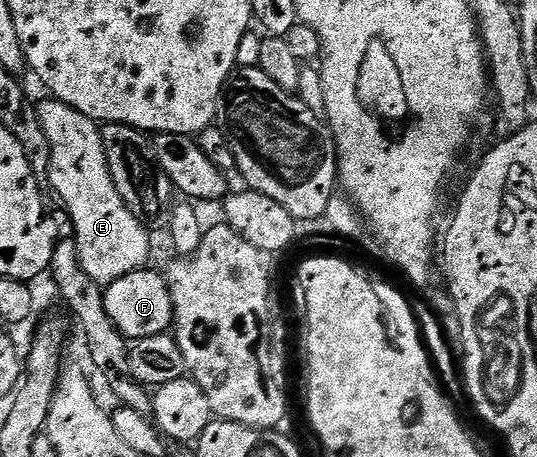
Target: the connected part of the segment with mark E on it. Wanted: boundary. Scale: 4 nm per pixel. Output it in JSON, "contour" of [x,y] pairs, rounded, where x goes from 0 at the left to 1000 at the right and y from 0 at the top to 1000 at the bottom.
{"contour":[[[89,214],[80,230],[73,230],[74,265],[78,267],[78,284],[86,284],[86,302],[93,311],[93,398],[97,400],[99,422],[119,444],[119,455],[127,462],[127,473],[134,479],[134,499],[138,519],[145,538],[145,565],[151,567],[153,589],[160,600],[188,626],[199,626],[214,617],[220,608],[235,608],[235,600],[250,600],[263,593],[270,584],[268,578],[276,569],[276,558],[283,551],[283,525],[276,519],[277,501],[263,481],[250,477],[246,462],[235,451],[235,442],[227,442],[227,425],[220,425],[220,416],[212,407],[212,389],[205,381],[205,363],[197,354],[197,328],[190,319],[190,293],[186,291],[188,274],[177,263],[169,263],[160,249],[153,249],[145,241],[138,241],[128,228],[119,228],[114,219]]]}

